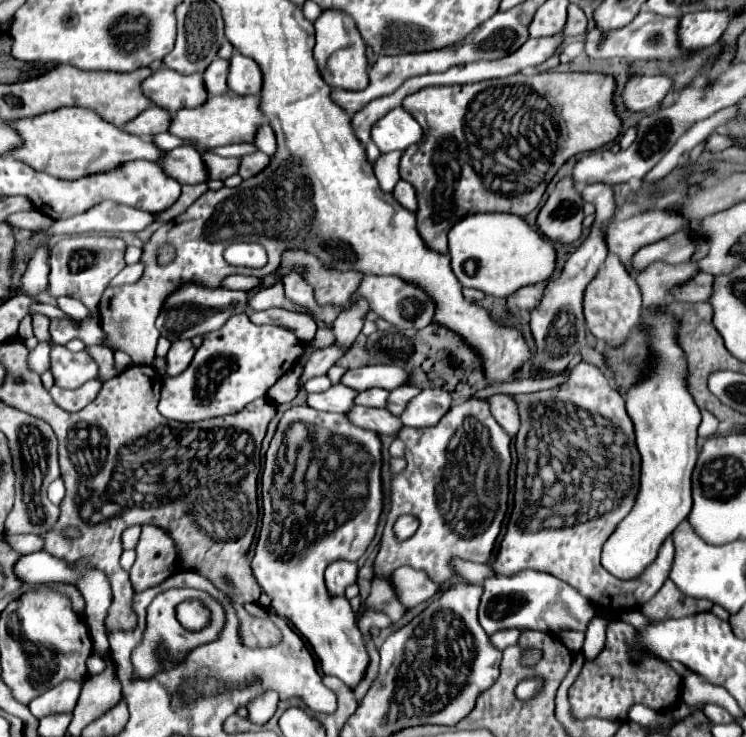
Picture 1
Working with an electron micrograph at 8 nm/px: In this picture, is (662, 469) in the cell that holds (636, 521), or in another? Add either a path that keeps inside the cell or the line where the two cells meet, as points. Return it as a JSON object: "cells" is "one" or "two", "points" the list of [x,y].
{"cells":"one","points":[[654,495]]}

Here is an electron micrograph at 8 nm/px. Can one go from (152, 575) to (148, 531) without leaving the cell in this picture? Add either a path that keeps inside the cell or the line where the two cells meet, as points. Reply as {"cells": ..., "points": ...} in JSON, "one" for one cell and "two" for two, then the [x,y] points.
{"cells":"one","points":[[150,553]]}

